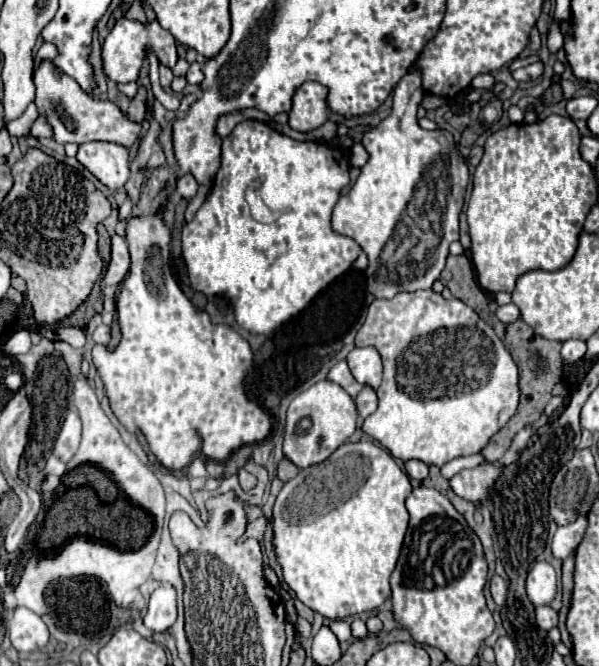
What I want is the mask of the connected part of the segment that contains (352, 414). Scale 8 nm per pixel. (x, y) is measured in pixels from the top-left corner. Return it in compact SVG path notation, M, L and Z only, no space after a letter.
M324 379L302 391L288 407L284 455L298 467L310 467L322 463L334 453L358 427L358 411L354 399L336 383Z

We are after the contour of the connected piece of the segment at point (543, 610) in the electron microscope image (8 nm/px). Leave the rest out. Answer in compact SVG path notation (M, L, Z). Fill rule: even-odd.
M550 605L536 607L536 623L538 623L538 627L542 631L550 631L552 627L558 625L558 615L556 615L556 611Z

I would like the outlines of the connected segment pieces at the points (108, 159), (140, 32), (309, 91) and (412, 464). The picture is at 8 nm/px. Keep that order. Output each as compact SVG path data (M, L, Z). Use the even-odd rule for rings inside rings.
M106 141L82 143L76 159L108 189L120 189L128 181L128 149Z
M122 17L120 21L116 21L114 29L108 33L104 47L102 47L102 61L104 61L104 73L116 81L116 83L130 83L138 79L138 71L142 67L142 59L146 59L146 53L154 51L154 55L158 57L158 61L166 67L174 67L176 65L176 39L164 31L158 21L148 21L148 23L140 23L134 19L126 19Z
M308 81L304 83L292 103L290 111L290 127L296 131L314 131L328 121L328 89L320 83Z
M412 459L412 461L406 463L406 473L408 473L408 477L412 477L416 481L422 481L422 479L428 477L428 465L422 463L422 461Z

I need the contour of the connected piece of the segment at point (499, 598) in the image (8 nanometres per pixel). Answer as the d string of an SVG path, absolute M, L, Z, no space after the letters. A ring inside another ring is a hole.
M492 577L492 581L490 581L490 591L492 591L492 597L494 597L494 601L498 603L498 605L504 605L506 603L506 593L508 593L508 585L506 585L506 581L502 579L502 577Z

